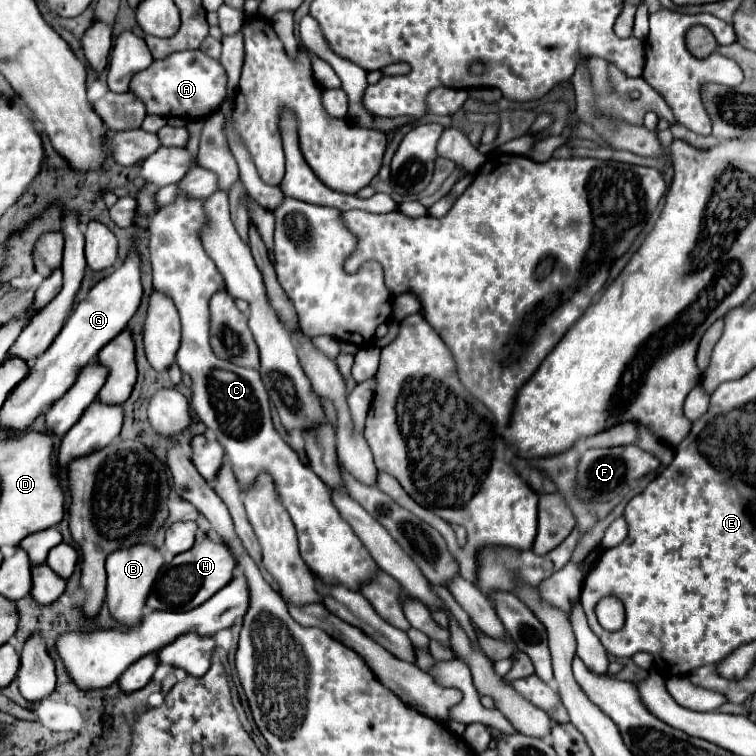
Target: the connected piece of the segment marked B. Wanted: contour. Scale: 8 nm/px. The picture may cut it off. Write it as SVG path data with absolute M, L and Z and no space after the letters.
M134 545L130 549L118 549L108 557L108 561L106 561L106 571L108 571L106 603L108 603L110 615L120 625L134 627L134 625L138 625L138 621L142 621L146 597L150 595L150 589L154 587L154 581L156 581L162 565L164 565L164 557L152 545Z

